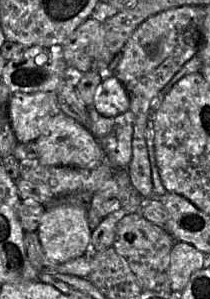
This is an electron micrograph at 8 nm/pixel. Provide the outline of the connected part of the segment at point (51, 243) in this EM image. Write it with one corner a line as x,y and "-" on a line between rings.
68,196
47,206
37,233
47,258
55,263
65,263
87,254
92,236
88,222
88,207
77,196

